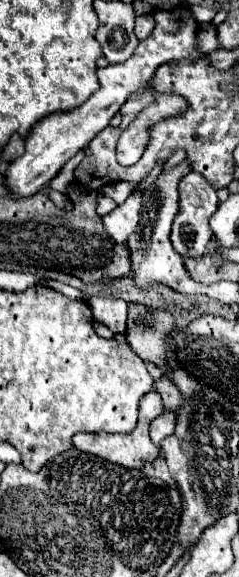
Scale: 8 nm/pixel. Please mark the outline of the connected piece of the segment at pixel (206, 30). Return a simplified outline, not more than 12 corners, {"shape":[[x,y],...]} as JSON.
{"shape":[[203,24],[197,34],[201,52],[219,50],[217,26]]}

